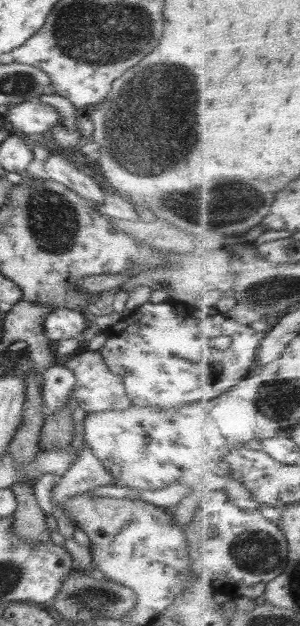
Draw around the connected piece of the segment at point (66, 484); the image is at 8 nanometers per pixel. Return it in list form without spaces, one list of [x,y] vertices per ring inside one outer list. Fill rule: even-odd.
[[[84,439],[83,450],[73,465],[61,476],[59,484],[52,485],[53,512],[51,514],[56,518],[58,531],[64,538],[74,539],[75,527],[69,521],[68,511],[62,508],[62,502],[73,495],[103,485],[115,486],[115,476],[105,468],[97,456],[93,455]]]

